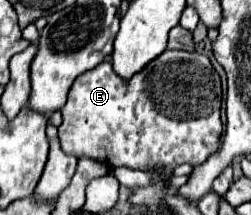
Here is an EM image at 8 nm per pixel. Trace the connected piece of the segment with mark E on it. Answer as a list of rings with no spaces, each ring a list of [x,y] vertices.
[[[166,50],[142,70],[142,74],[134,74],[130,82],[122,82],[110,66],[110,62],[102,62],[94,70],[76,78],[68,92],[68,102],[62,106],[62,126],[58,128],[58,138],[62,142],[62,150],[74,156],[98,158],[98,162],[106,162],[106,166],[128,166],[136,170],[146,170],[150,166],[170,166],[176,168],[180,164],[204,164],[206,158],[218,150],[222,136],[220,122],[220,102],[222,102],[222,84],[220,76],[212,68],[208,56],[196,52],[180,52]]]

